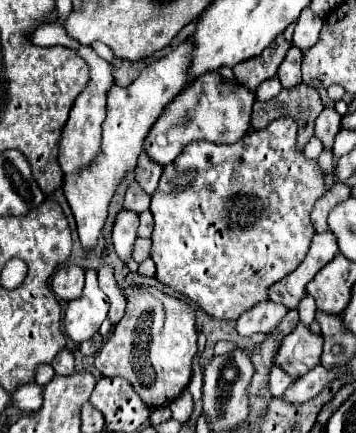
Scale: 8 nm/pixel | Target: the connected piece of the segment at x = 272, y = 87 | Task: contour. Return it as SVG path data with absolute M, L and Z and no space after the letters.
M273 77L273 79L267 79L265 83L261 83L261 87L255 89L255 97L257 97L259 101L269 101L269 99L273 99L275 95L279 95L281 89L283 89L283 87L281 87L279 79Z

